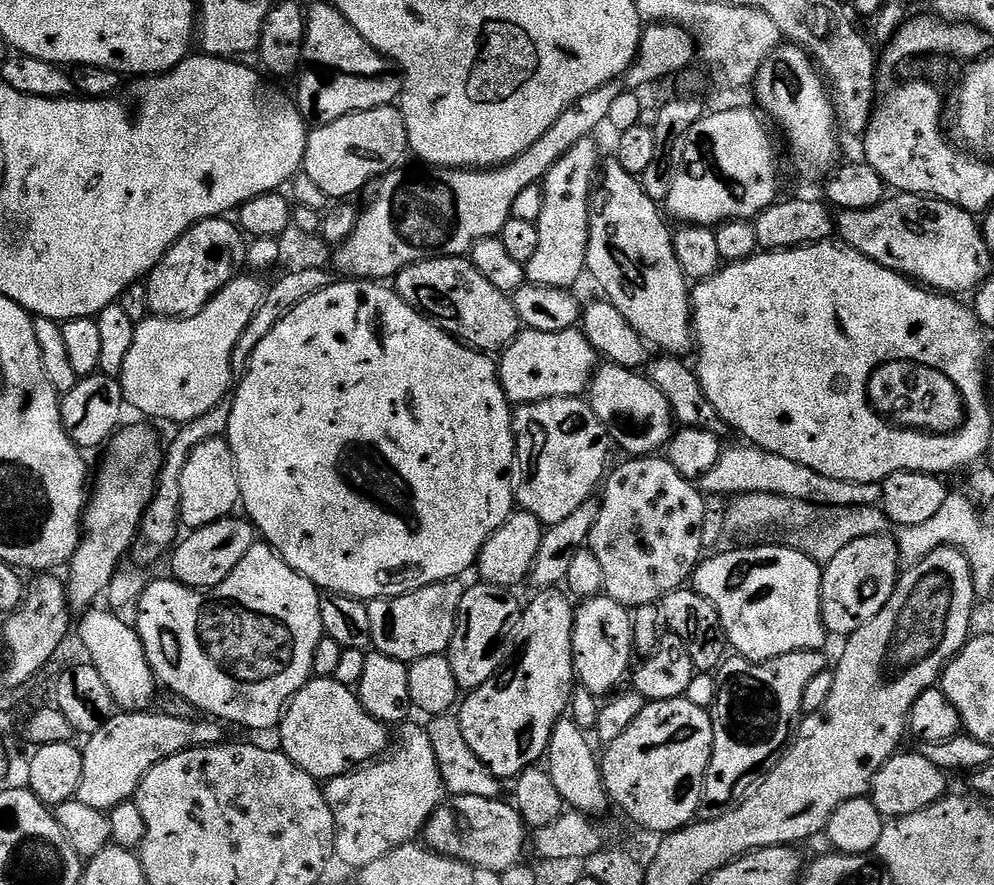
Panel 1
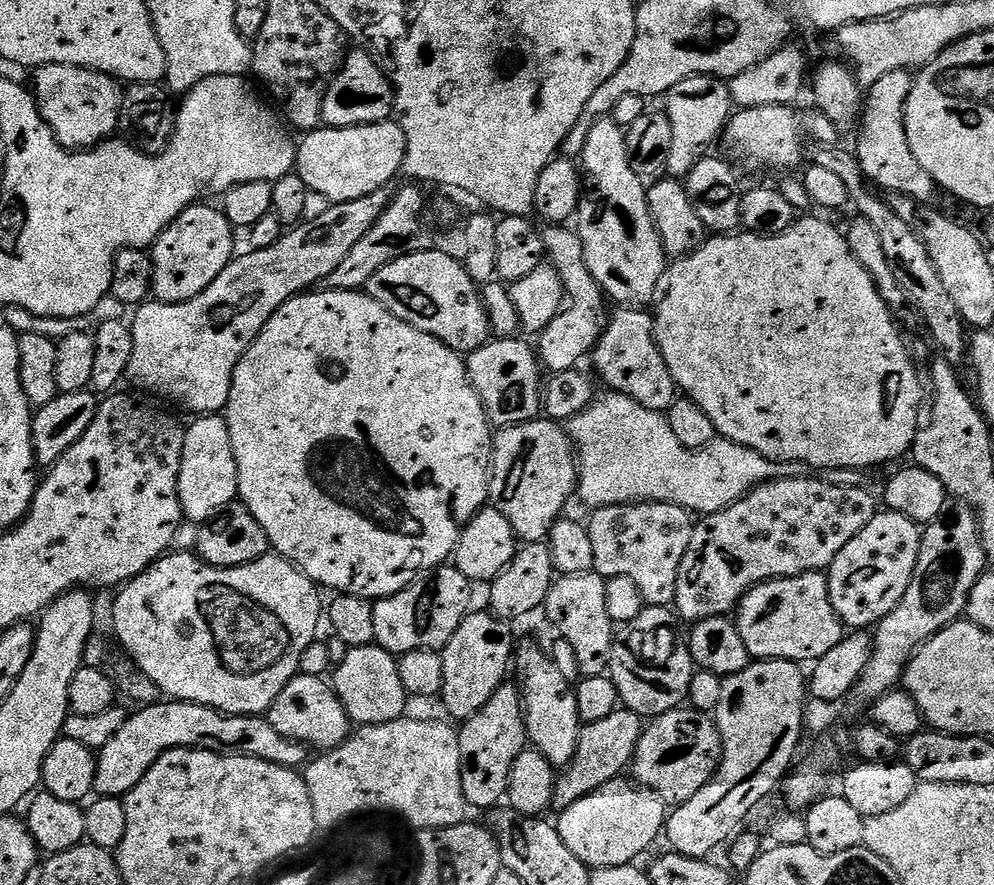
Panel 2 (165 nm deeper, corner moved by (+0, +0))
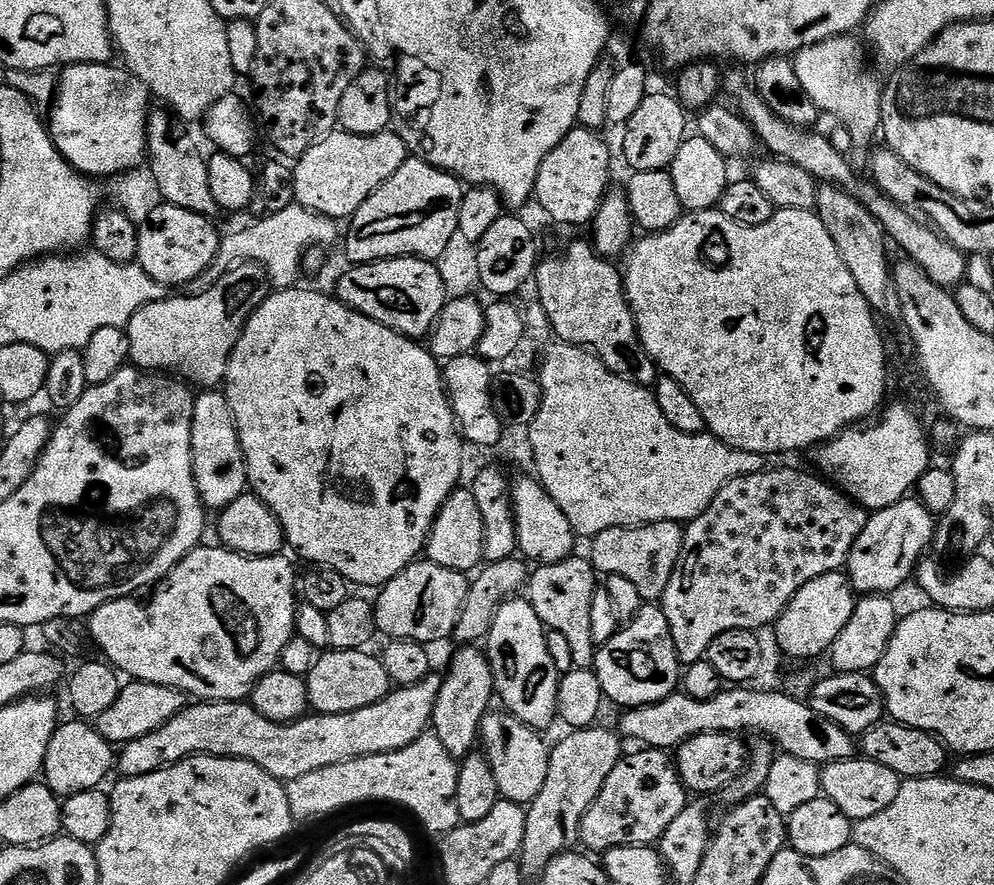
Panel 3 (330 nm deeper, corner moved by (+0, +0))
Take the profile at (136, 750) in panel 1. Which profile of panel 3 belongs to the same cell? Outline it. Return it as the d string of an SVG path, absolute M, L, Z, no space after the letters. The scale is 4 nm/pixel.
M429 674L414 684L406 684L389 691L388 695L362 710L329 716L305 714L289 724L266 718L248 702L238 700L192 702L174 718L170 718L166 726L142 738L134 738L129 744L123 745L118 752L118 768L119 771L120 768L124 771L121 773L125 777L141 776L156 772L160 768L167 768L170 764L177 764L179 760L186 760L190 756L232 756L235 760L254 762L262 766L262 770L266 770L266 774L270 774L276 780L289 782L301 778L304 774L310 774L311 771L334 766L335 763L344 763L362 756L382 755L384 752L399 751L410 746L419 736L429 731L440 684L439 675Z

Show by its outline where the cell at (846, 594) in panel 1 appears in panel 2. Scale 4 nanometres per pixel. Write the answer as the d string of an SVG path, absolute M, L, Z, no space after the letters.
M880 510L859 534L846 542L842 554L826 570L830 602L845 629L871 629L902 602L902 594L906 594L906 586L914 578L921 535L921 525L906 518L906 514Z

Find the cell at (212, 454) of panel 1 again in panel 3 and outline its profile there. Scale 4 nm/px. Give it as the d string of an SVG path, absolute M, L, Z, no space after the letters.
M204 390L195 397L192 419L192 477L205 509L223 510L249 487L248 467L238 438L234 414L227 395L220 390Z

